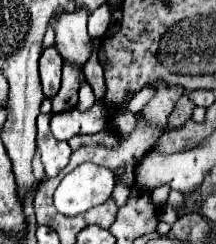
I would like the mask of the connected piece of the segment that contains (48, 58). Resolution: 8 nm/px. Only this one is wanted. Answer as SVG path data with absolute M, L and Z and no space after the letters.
M53 47L45 49L39 59L39 71L41 71L41 83L45 97L55 97L61 85L61 67L63 59L53 51Z

